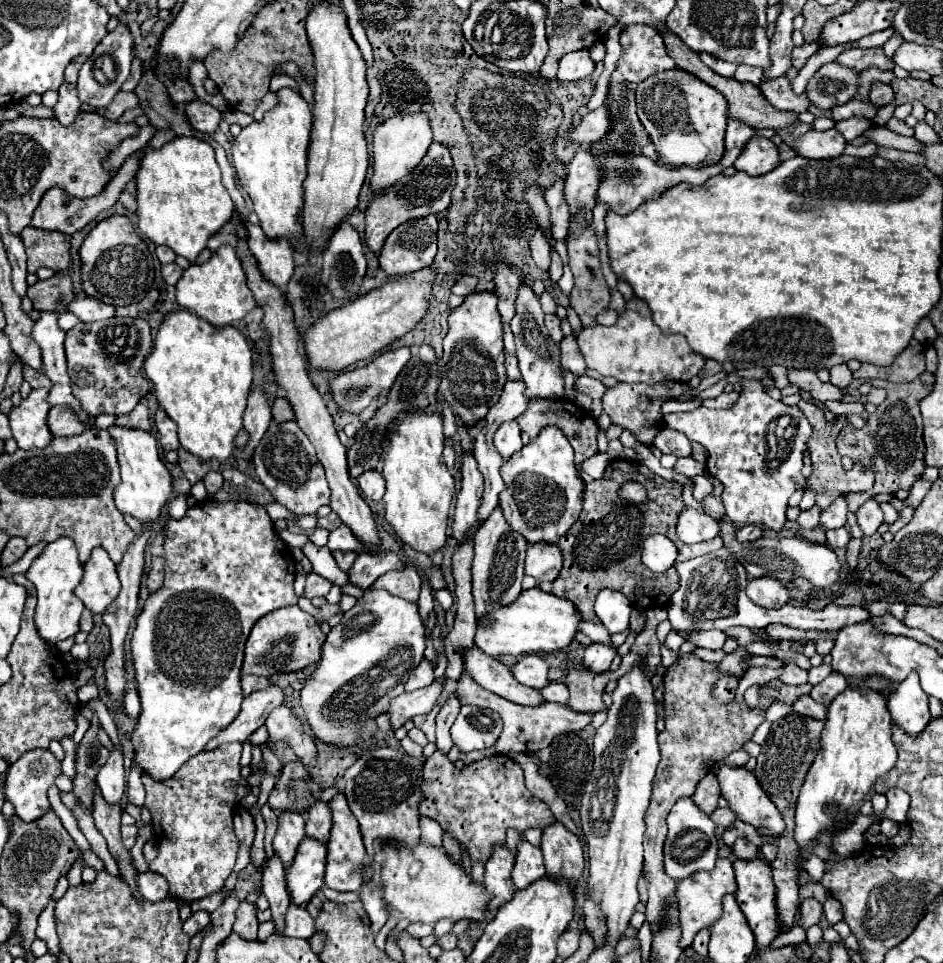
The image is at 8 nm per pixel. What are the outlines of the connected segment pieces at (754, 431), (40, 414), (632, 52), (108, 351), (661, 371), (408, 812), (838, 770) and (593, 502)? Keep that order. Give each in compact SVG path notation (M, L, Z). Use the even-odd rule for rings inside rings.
M743 380L741 392L737 402L727 410L709 410L705 406L693 410L693 412L677 412L667 414L663 418L667 428L683 432L691 442L699 442L707 450L707 472L721 480L725 486L723 490L723 504L727 518L741 526L741 524L757 524L767 530L779 532L785 526L785 510L787 500L797 488L805 488L805 476L801 474L803 468L803 452L807 448L807 440L811 436L811 424L801 414L797 406L785 406L779 400L773 400L769 394L765 394L763 384L759 380Z
M35 388L9 412L9 428L21 450L45 448L51 442L49 428L45 428L45 416L51 408L45 404L47 394L45 388Z
M625 26L619 42L623 52L617 70L627 82L639 84L651 74L675 68L675 60L669 58L663 36L655 28Z
M107 318L91 324L77 324L67 332L65 352L73 394L91 414L129 414L137 402L149 392L149 382L143 376L145 356L151 352L151 328L143 318Z
M633 296L625 302L625 312L619 314L613 326L589 326L577 336L579 348L585 356L587 368L601 376L611 376L619 382L643 382L657 384L665 380L689 382L705 366L705 358L689 348L685 336L663 334L651 318L651 310L643 298Z
M377 748L363 752L357 762L345 770L343 792L355 814L365 846L373 846L373 840L401 840L415 846L419 840L419 804L423 800L421 780L425 756L409 756L399 748Z
M849 686L845 692L841 692L829 706L827 706L827 720L825 728L821 732L821 748L817 750L817 756L807 772L805 784L801 788L799 800L797 800L797 816L795 816L795 840L801 848L809 848L817 834L823 830L831 830L835 826L833 816L825 812L827 802L837 802L841 812L853 812L855 806L859 806L863 800L869 798L869 792L879 776L889 772L893 764L897 762L897 750L891 740L891 714L887 710L887 698L873 690L863 686Z
M629 460L609 462L605 476L585 486L581 516L571 526L571 530L563 534L557 542L565 560L557 580L553 582L551 592L559 598L573 602L583 620L591 622L599 622L593 612L593 596L597 596L601 588L623 592L633 602L633 606L641 610L665 606L665 598L669 598L679 588L677 570L657 574L645 568L645 564L641 562L641 544L647 536L657 532L667 532L669 536L669 530L675 530L677 512L681 512L681 504L681 486L677 482L655 476L649 468ZM631 480L637 480L647 488L645 502L635 504L625 498L619 498L619 488Z

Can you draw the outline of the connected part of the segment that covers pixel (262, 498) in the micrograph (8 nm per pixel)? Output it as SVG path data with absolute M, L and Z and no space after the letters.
M223 468L221 474L225 478L225 484L213 496L215 500L219 500L219 502L243 500L243 502L253 502L253 504L261 504L261 506L267 502L273 502L270 492L267 492L259 482L241 474L237 468Z

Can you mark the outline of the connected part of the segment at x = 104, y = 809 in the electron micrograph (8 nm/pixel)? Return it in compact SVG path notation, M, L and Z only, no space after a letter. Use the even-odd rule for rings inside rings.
M95 786L95 794L93 794L93 820L97 830L103 834L103 838L107 840L109 852L119 860L119 872L121 876L125 876L125 882L133 888L133 872L137 872L129 860L129 850L121 844L121 836L119 836L119 826L121 826L121 806L119 804L105 804L105 798L101 796L99 788Z

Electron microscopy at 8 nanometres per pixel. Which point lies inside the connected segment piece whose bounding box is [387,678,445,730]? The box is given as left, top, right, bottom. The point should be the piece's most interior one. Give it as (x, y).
(405, 706)

